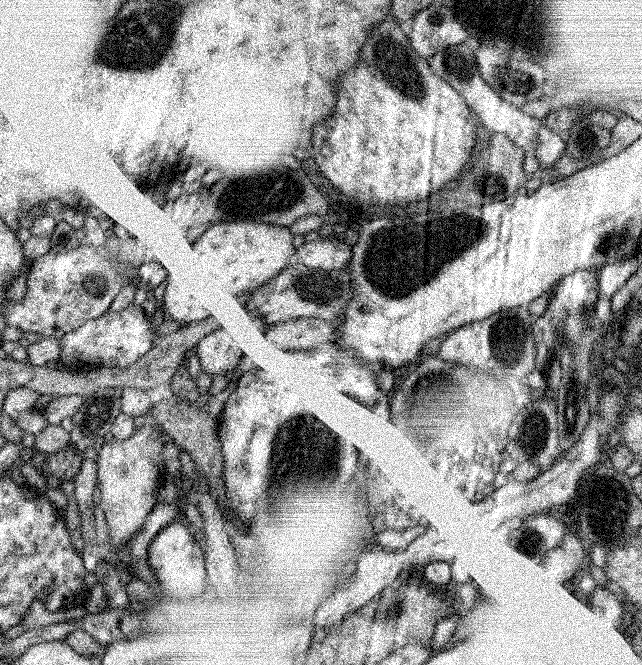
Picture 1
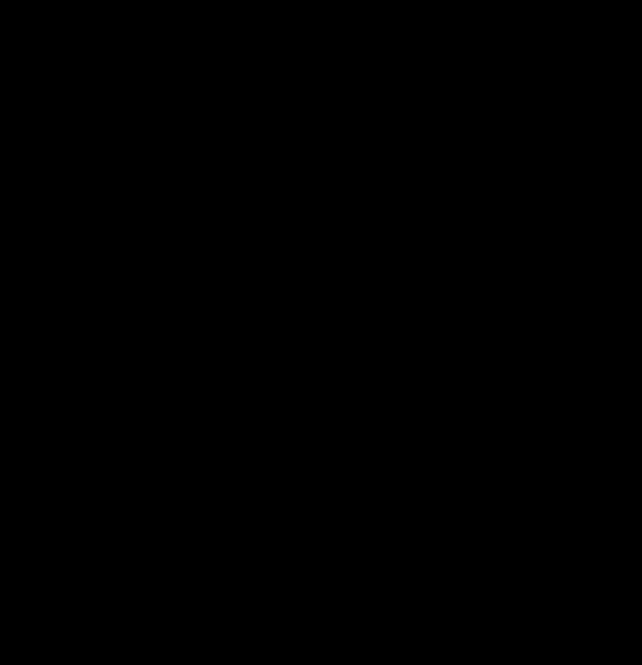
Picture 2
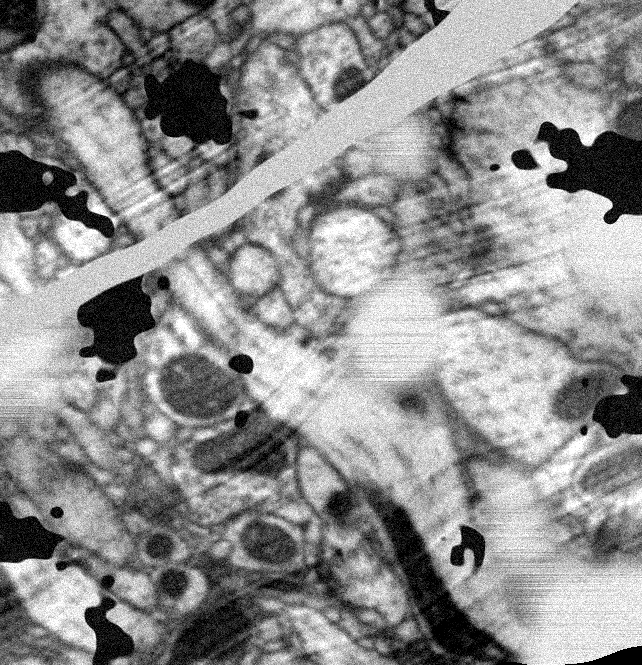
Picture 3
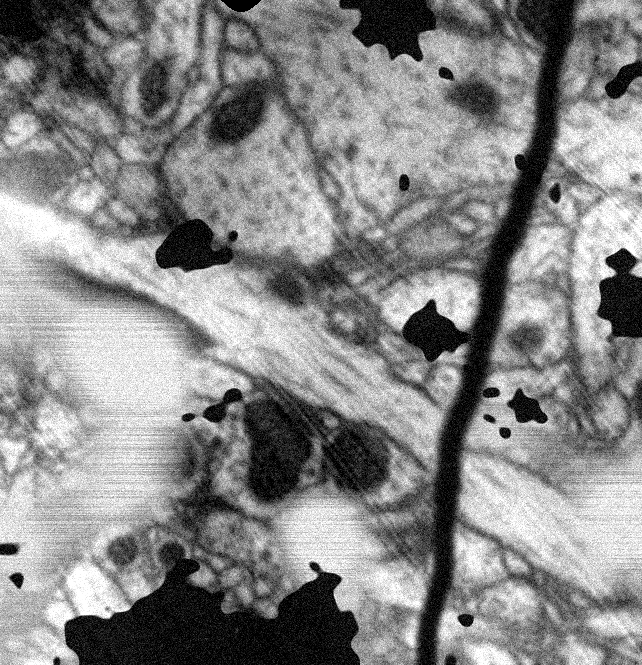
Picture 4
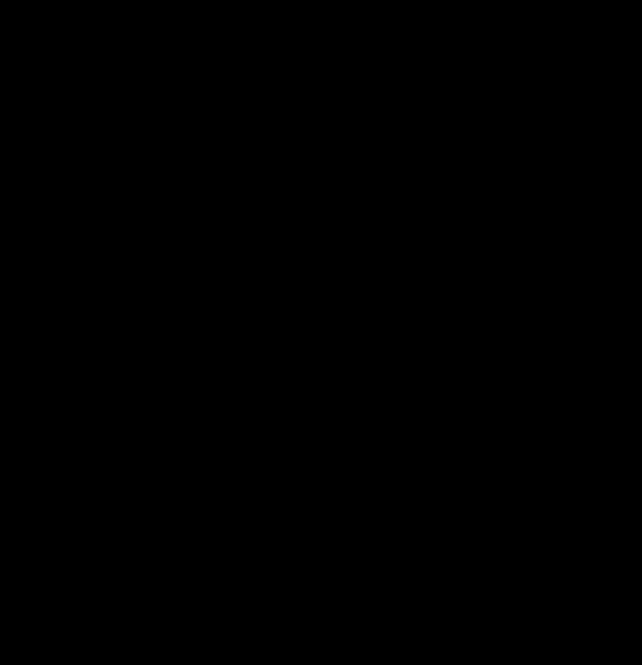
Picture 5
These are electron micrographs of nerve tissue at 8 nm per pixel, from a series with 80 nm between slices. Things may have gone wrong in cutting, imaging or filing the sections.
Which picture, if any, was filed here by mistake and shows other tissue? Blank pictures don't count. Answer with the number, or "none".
none

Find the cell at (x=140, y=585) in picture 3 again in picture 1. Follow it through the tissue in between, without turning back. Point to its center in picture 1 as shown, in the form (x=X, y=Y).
(x=563, y=563)

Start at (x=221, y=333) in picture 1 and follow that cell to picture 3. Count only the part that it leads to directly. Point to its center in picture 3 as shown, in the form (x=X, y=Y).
(x=253, y=271)

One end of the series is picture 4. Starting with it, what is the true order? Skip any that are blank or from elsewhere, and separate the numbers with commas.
4, 3, 1

